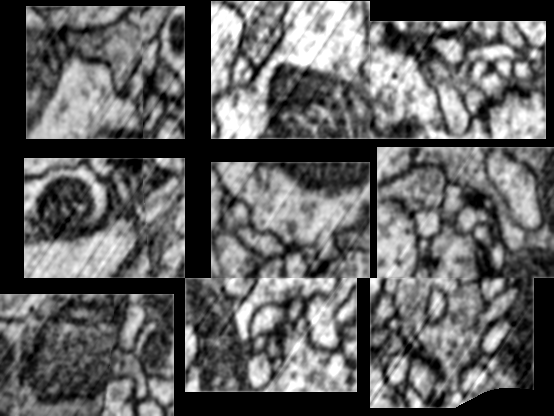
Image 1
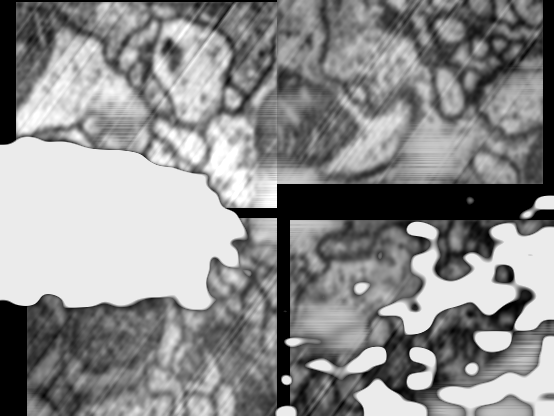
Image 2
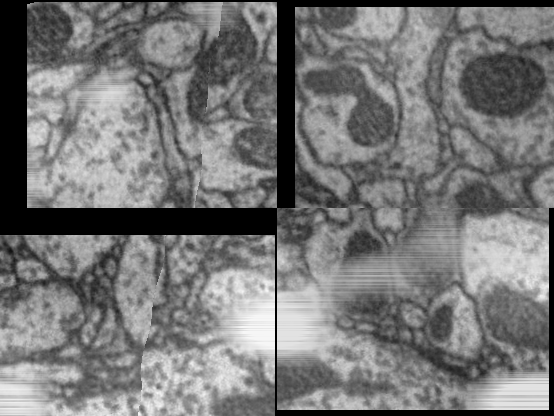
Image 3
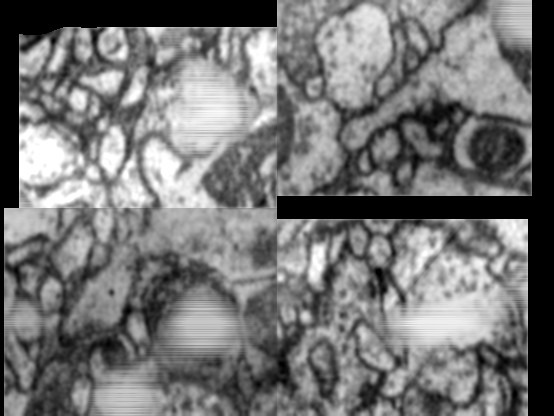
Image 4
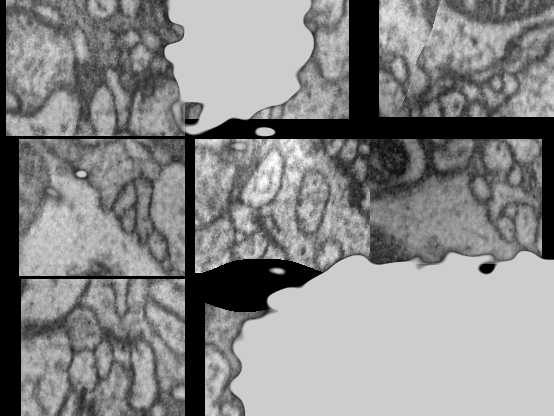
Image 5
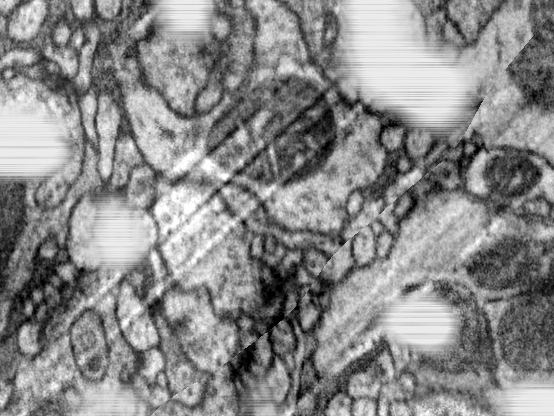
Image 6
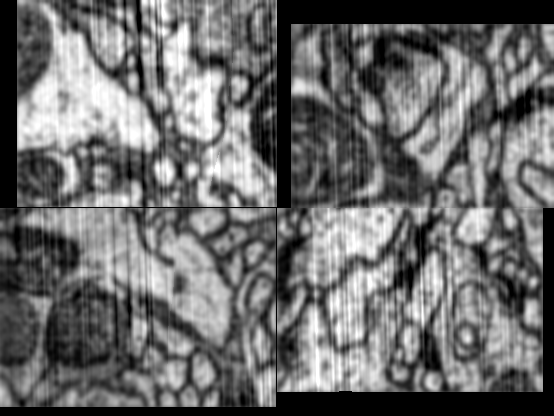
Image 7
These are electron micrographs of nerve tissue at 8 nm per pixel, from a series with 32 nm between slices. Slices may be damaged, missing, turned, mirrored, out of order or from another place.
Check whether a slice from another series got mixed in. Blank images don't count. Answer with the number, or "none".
3

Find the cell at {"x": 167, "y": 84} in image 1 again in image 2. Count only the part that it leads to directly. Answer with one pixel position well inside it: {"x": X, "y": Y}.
{"x": 156, "y": 98}

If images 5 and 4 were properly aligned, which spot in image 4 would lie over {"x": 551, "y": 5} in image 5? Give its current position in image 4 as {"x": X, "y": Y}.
{"x": 221, "y": 205}

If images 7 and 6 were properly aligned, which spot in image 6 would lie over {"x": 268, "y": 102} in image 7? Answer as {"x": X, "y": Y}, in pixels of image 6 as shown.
{"x": 319, "y": 106}

